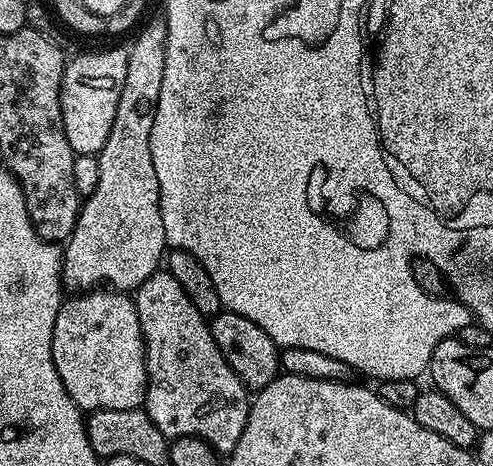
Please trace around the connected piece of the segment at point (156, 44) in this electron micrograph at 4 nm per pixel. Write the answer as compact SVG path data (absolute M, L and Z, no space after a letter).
M159 20L149 23L143 31L141 30L134 35L135 43L127 50L125 84L121 84L121 100L117 100L117 116L113 116L109 140L105 140L97 155L101 164L97 188L80 205L77 224L62 247L61 281L71 292L86 292L96 288L133 292L160 269L165 251L168 249L165 224L161 220L157 172L153 168L153 152L149 152L149 132L153 132L153 116L157 112L157 100L161 96L161 80L165 80L167 24L166 21Z

